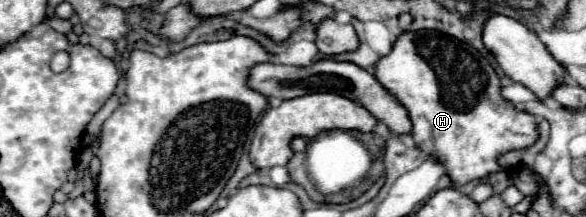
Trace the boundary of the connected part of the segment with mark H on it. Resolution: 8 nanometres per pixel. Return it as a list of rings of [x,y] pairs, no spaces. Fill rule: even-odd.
[[[441,31],[401,33],[391,53],[375,63],[375,77],[409,111],[415,145],[445,163],[447,175],[453,179],[455,187],[463,187],[469,181],[477,181],[489,173],[503,171],[497,163],[497,157],[501,153],[525,149],[539,137],[537,117],[517,111],[501,97],[501,83],[489,61],[481,57],[479,51],[475,51],[469,43],[449,37]]]

